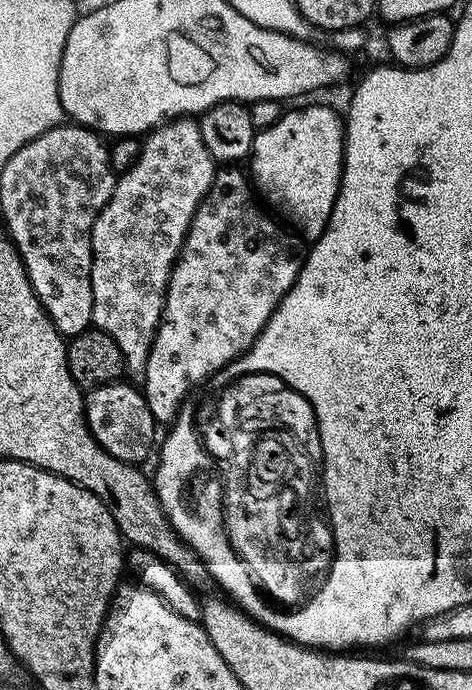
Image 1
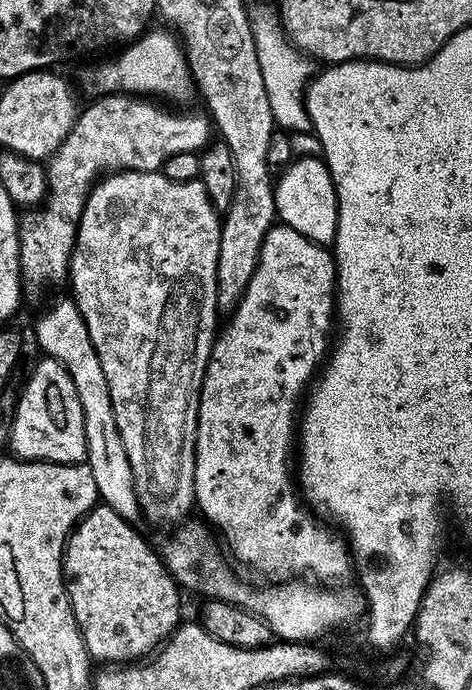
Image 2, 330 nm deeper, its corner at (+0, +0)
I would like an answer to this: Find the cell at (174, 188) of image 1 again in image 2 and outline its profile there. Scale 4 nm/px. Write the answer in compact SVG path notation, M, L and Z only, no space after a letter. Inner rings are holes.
M163 171L158 172L114 172L96 181L92 192L86 198L82 218L76 235L76 245L68 268L68 280L72 284L71 299L75 300L82 318L86 318L86 330L90 330L90 342L94 342L94 351L98 353L98 362L102 362L102 371L106 373L106 386L110 386L110 402L114 402L114 422L130 458L130 470L134 474L136 497L140 503L143 519L152 524L179 525L188 511L193 511L194 462L196 461L196 427L200 409L200 391L204 375L208 369L208 359L212 356L212 346L218 335L218 309L216 291L218 290L218 242L220 241L221 213L212 204L206 194L206 186L198 180L190 182L170 182Z

